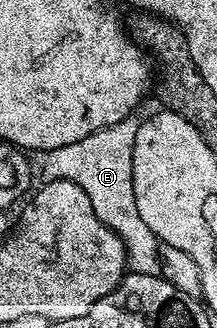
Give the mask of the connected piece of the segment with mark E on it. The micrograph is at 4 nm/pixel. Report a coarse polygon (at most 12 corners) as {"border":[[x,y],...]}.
{"border":[[133,117],[44,152],[125,242],[130,272],[161,275],[135,205]]}

